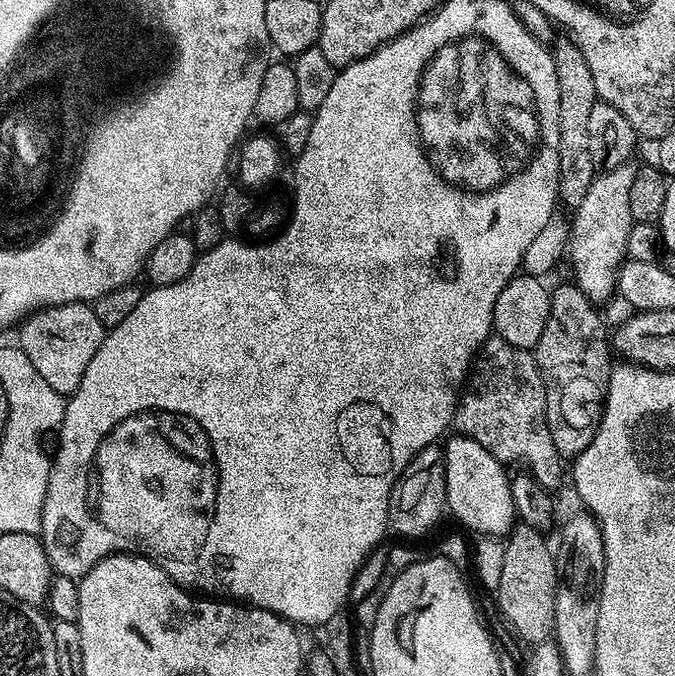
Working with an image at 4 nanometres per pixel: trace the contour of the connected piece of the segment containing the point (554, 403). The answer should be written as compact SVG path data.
M574 282L553 287L551 293L550 318L546 318L546 330L542 330L542 338L538 338L534 355L546 390L546 418L550 426L550 438L554 438L554 450L558 450L561 458L575 458L582 454L582 450L586 450L586 446L590 446L590 442L594 442L594 434L604 413L604 399L614 367L614 356L610 351L610 328L601 309L599 312L596 309L599 307Z

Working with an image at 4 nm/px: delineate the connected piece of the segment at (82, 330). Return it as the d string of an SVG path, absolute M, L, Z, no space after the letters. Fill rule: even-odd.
M81 302L78 304L55 304L49 308L40 308L38 311L31 313L19 325L20 340L18 347L30 358L34 370L46 378L46 383L55 390L59 396L69 397L73 392L78 390L78 382L82 382L82 374L86 374L86 366L90 366L90 358L98 354L98 346L102 346L106 329L102 322L98 322L96 309L91 303Z

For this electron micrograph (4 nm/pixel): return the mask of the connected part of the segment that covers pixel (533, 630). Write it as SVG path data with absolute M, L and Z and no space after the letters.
M517 523L506 537L502 575L496 589L498 606L515 632L530 646L549 641L554 634L554 598L557 572L553 545L547 544L545 533Z

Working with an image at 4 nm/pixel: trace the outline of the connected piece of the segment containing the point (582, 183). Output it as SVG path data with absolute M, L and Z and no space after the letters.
M560 36L552 46L559 90L559 201L575 210L582 204L598 169L590 151L590 115L599 100L594 78L579 47L571 37Z

